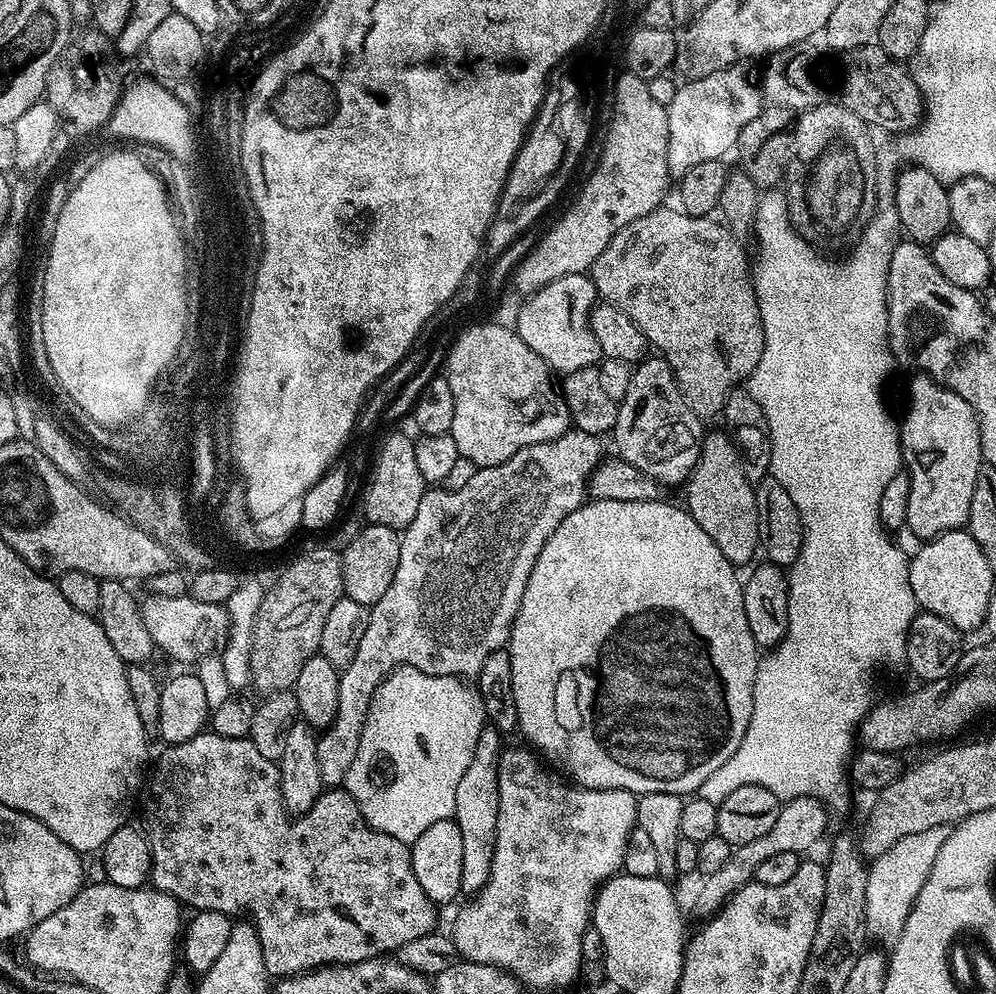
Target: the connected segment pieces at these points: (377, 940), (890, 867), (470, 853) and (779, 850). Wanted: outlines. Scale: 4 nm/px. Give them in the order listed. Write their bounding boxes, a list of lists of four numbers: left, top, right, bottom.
[[147,730,437,978],[864,826,948,942],[454,726,502,894],[696,796,828,914]]

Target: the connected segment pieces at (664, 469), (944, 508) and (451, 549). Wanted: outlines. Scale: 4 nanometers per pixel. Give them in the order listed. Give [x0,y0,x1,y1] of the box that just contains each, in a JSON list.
[[614,355,706,486],[899,374,980,542],[318,430,605,786]]

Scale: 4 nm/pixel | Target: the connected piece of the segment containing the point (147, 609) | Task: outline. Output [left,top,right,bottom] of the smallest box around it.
[139,594,229,666]

